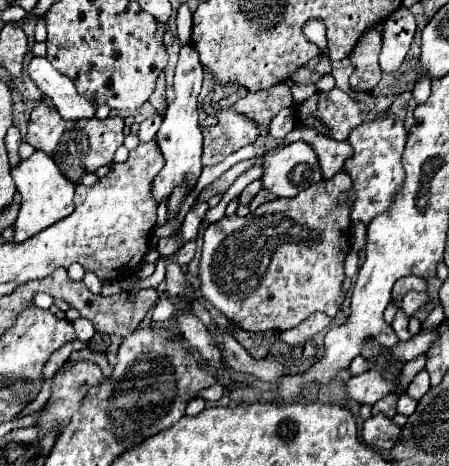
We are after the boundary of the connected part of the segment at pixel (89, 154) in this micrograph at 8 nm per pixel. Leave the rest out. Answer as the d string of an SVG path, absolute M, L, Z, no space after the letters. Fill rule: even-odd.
M41 101L33 111L29 119L27 129L27 143L31 143L35 149L41 149L47 155L53 155L55 163L59 165L61 173L73 183L79 183L81 175L97 171L103 165L113 163L113 153L119 145L123 145L123 119L119 115L109 119L81 119L81 121L63 121L57 113L57 109L49 107L45 101Z

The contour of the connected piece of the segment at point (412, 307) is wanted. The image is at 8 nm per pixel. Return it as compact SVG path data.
M409 291L405 297L403 297L403 301L401 303L397 303L399 305L399 309L401 311L405 311L407 315L413 315L419 307L425 307L429 303L429 293L419 293L419 291Z

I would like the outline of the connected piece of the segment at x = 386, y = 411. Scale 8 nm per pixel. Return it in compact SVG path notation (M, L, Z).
M387 395L387 397L383 397L381 401L377 401L375 405L373 405L373 415L379 415L379 413L383 413L383 415L387 415L387 417L395 417L395 405L397 405L397 397L395 395Z

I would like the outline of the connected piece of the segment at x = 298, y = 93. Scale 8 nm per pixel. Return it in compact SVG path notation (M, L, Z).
M287 81L287 85L289 85L291 93L293 93L293 99L299 99L299 101L305 101L307 97L311 97L317 91L315 85L297 85L293 81Z

